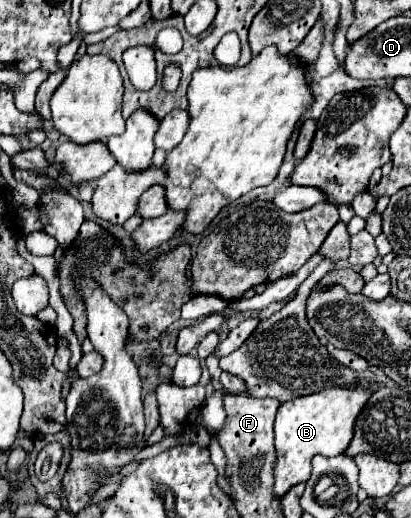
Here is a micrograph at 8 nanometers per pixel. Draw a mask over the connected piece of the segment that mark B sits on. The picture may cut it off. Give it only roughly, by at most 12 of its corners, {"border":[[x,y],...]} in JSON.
{"border":[[327,388],[275,418],[273,496],[307,482],[315,454],[343,454],[369,400]]}

